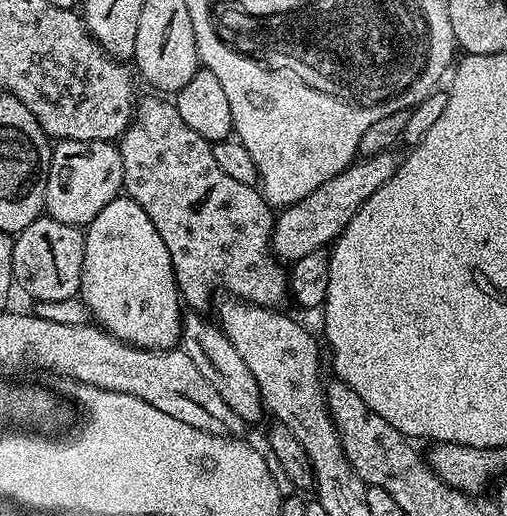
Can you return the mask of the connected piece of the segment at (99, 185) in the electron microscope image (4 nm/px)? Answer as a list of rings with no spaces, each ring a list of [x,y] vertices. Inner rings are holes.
[[[58,141],[53,146],[47,176],[45,214],[63,224],[88,227],[89,222],[122,193],[122,180],[123,160],[120,149],[113,142]]]

